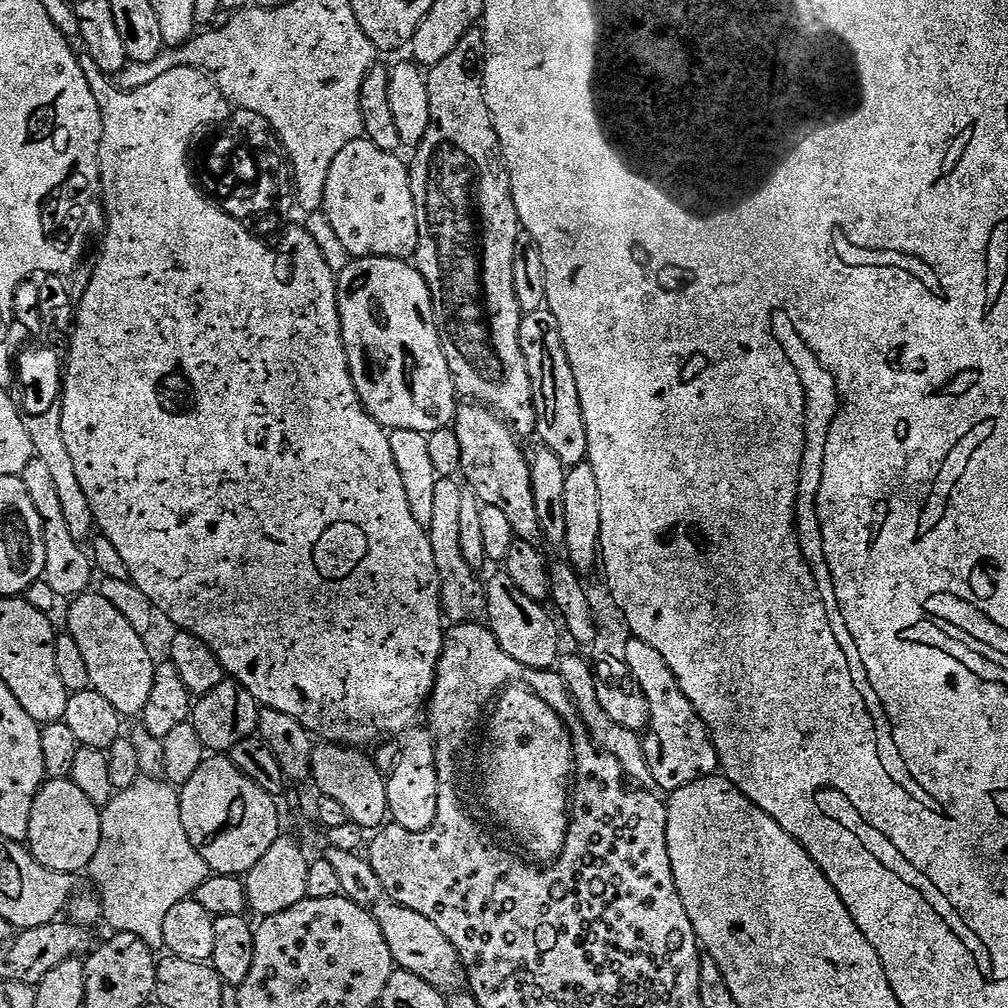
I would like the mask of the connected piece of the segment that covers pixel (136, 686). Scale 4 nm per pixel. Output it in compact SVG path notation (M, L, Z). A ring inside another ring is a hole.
M85 594L77 596L71 601L70 607L67 609L66 617L68 616L68 628L66 628L67 635L72 636L78 646L82 649L82 658L86 658L86 666L90 666L90 678L92 679L92 687L95 688L98 694L102 694L102 698L110 698L110 706L114 706L114 710L120 712L121 717L128 718L128 716L139 717L144 711L146 702L150 699L150 690L154 690L154 674L156 673L157 661L152 660L152 652L147 648L145 637L138 634L138 630L134 630L134 626L130 626L130 622L126 622L126 618L120 611L103 594Z

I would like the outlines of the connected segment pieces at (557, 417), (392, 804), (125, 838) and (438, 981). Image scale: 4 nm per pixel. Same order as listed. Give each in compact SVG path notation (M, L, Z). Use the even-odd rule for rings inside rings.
M547 306L523 313L520 322L520 345L526 354L532 389L536 398L536 432L541 436L543 447L554 450L569 469L588 459L588 430L582 416L578 386L574 370L568 361L566 346L562 342L562 330L558 318Z
M413 731L400 750L400 765L394 774L386 778L388 786L388 811L391 819L411 832L426 830L434 822L438 810L438 786L436 773L436 741L431 731Z
M163 778L138 779L130 787L119 789L111 802L103 805L100 825L102 838L98 842L98 854L92 859L90 873L93 882L100 887L103 919L109 920L116 932L129 932L142 938L153 950L163 949L162 922L166 922L166 914L170 914L175 904L195 894L210 875L206 858L194 850L186 826L182 826L179 791Z
M391 898L379 900L374 906L374 915L390 946L397 969L412 972L441 990L460 990L465 987L466 969L463 960L446 938L446 934L442 934L442 930L438 930L438 926L430 922L430 918L422 918L422 914L397 904Z

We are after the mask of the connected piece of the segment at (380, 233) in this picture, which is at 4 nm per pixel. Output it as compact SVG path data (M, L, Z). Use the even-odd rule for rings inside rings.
M361 138L350 142L350 146L344 147L338 154L338 158L334 158L334 166L330 168L330 178L326 182L326 194L324 195L324 207L322 209L325 216L328 217L331 225L334 226L334 232L338 234L338 238L342 242L342 246L346 249L349 257L359 258L362 256L389 256L395 260L411 261L412 255L420 248L420 228L422 232L422 216L416 207L416 199L412 193L412 177L410 168L407 163L400 161L401 157L394 152L382 150L374 141L367 138Z

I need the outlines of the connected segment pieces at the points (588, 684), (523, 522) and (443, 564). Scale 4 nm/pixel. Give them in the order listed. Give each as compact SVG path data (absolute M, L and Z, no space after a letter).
M565 653L558 662L558 671L568 688L576 708L579 710L580 718L587 727L591 738L600 748L606 749L608 753L614 754L624 767L625 775L635 783L642 786L648 786L653 783L649 764L646 762L643 739L641 735L625 727L619 726L610 714L602 708L598 700L596 679L593 676L592 664L590 660L578 654Z
M464 402L456 409L454 429L456 444L460 447L460 464L464 467L463 479L469 480L471 491L484 504L498 504L506 510L512 528L519 539L536 544L542 533L538 510L534 510L532 493L532 466L529 457L520 449L517 433L491 408L479 402Z
M437 479L434 515L426 527L440 574L440 604L444 607L444 615L452 624L470 624L487 613L488 590L485 581L476 577L479 575L466 560L466 554L462 554L461 511L465 489L460 488L461 481L457 480Z

